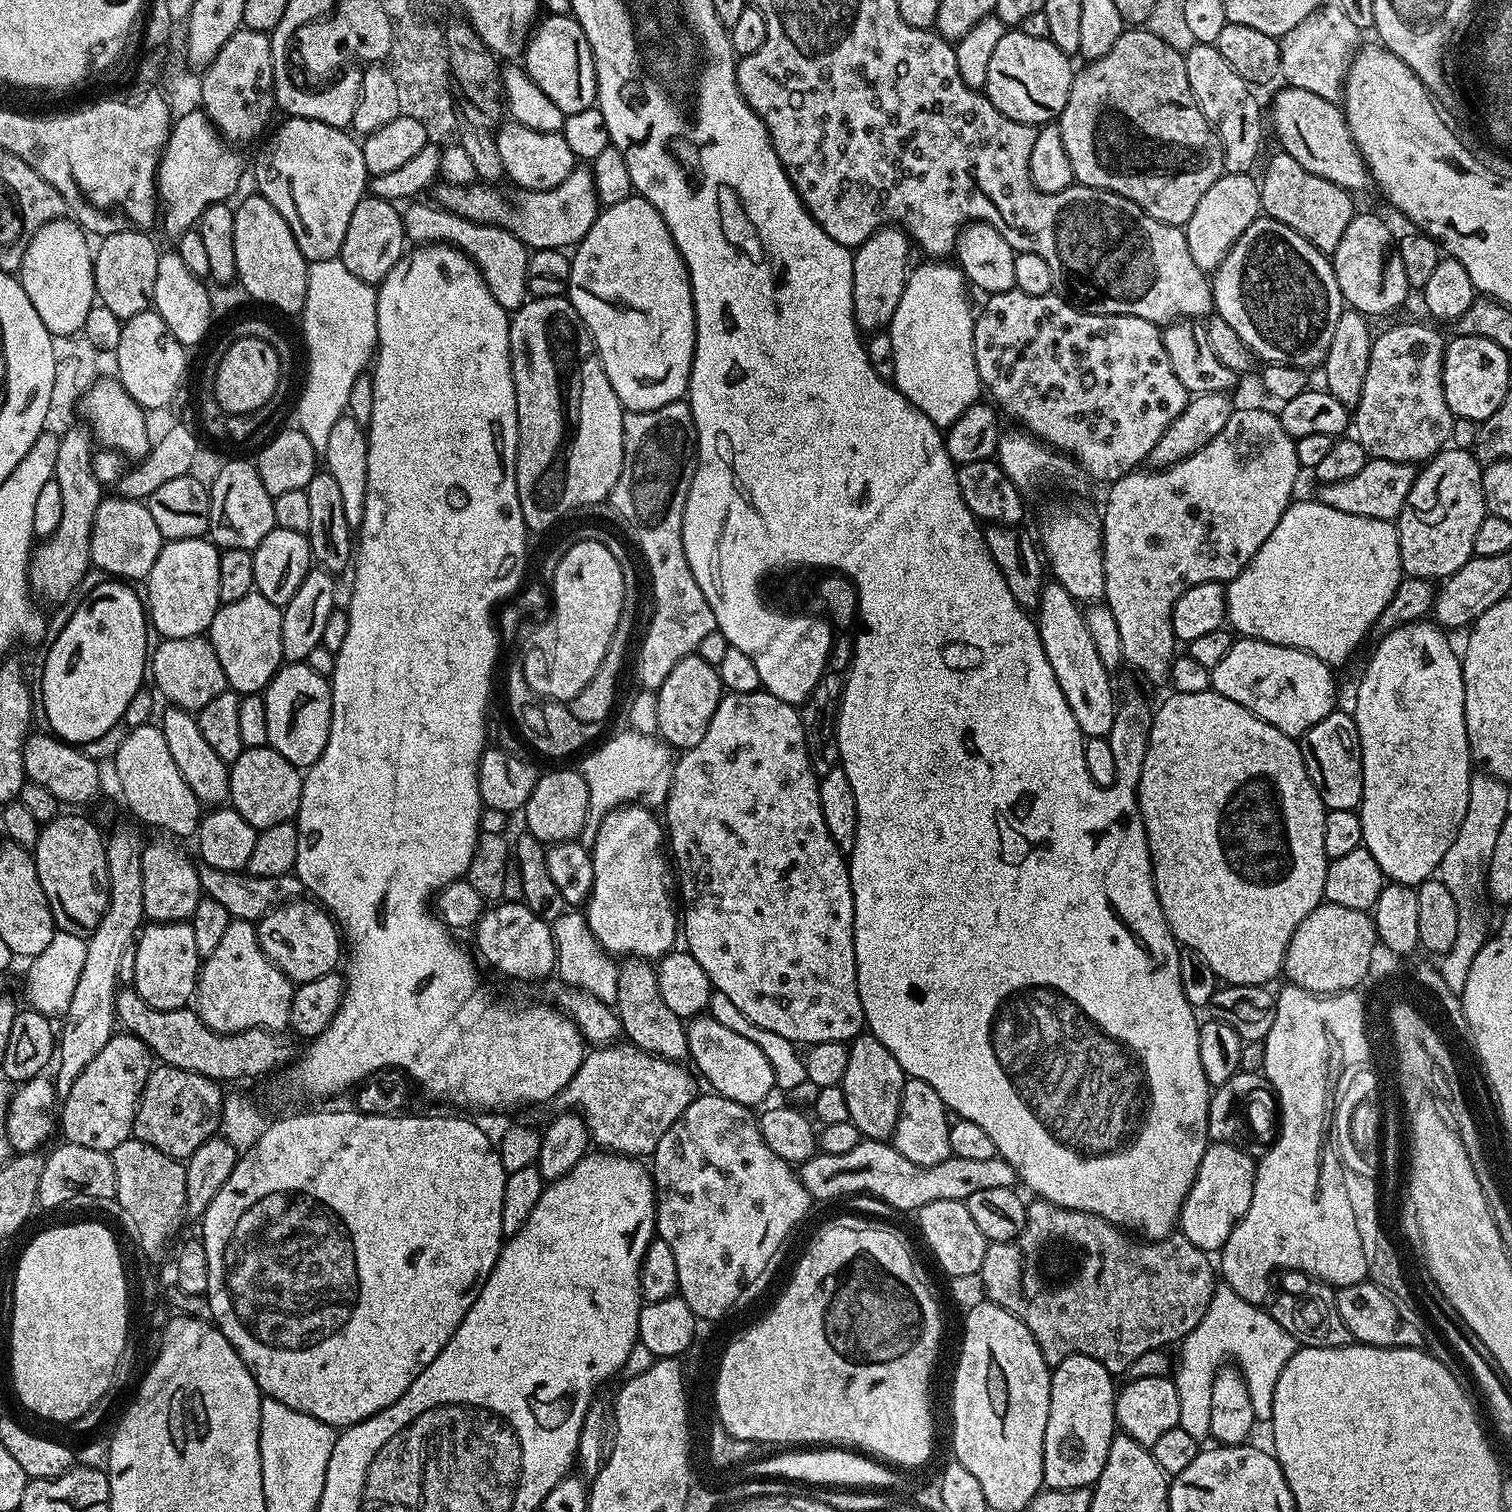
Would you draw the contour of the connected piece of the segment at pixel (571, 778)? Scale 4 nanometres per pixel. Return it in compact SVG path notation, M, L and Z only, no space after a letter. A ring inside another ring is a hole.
M556 768L539 777L522 809L522 819L527 835L538 838L545 846L566 842L579 837L588 821L590 794L586 790L583 771L572 768Z

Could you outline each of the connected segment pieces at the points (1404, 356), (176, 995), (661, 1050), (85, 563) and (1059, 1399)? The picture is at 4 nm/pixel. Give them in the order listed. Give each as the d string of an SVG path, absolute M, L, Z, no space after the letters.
M1431 323L1428 324L1396 324L1388 328L1384 333L1377 335L1372 341L1370 350L1370 370L1366 370L1366 386L1362 386L1362 398L1354 409L1354 438L1364 447L1365 452L1373 460L1389 460L1390 462L1402 462L1403 464L1419 465L1427 462L1449 443L1452 436L1452 423L1454 417L1450 406L1446 406L1446 394L1442 390L1442 362L1444 361L1445 337L1440 337L1440 332Z
M149 923L139 933L135 945L136 957L134 958L132 984L137 994L147 1004L158 1010L185 1007L196 995L196 982L202 963L202 958L198 954L198 946L194 943L194 930L191 923Z
M628 958L619 965L618 994L615 1010L620 1018L623 1035L637 1048L664 1060L684 1062L689 1059L685 1021L666 1006L658 990L656 969L639 958Z
M79 427L60 432L54 479L58 482L58 490L62 490L62 522L58 522L58 530L54 530L52 536L35 545L28 562L29 585L57 602L69 599L90 569L92 523L102 499L102 486L98 478L94 478L92 469L92 433L87 427Z
M1074 1354L1066 1357L1061 1364L1055 1365L1051 1369L1051 1374L1050 1414L1046 1418L1046 1434L1044 1435L1044 1483L1049 1488L1087 1488L1095 1485L1097 1478L1102 1474L1102 1466L1106 1466L1106 1458L1112 1445L1112 1438L1118 1432L1116 1422L1116 1394L1118 1388L1117 1385L1112 1385L1112 1380L1114 1380L1113 1373L1108 1372L1106 1366L1102 1366L1102 1362L1098 1362L1086 1354Z

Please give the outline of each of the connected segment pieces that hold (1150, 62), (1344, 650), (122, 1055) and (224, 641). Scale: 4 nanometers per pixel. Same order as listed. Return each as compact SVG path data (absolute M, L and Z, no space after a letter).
M1144 26L1129 27L1118 38L1118 42L1114 42L1114 46L1110 46L1107 54L1102 54L1102 58L1085 63L1083 65L1085 68L1081 72L1079 69L1073 75L1070 98L1066 98L1066 106L1058 118L1062 146L1066 146L1066 158L1070 158L1070 170L1075 183L1085 184L1087 188L1101 188L1116 196L1133 200L1135 204L1142 206L1142 210L1146 210L1146 214L1158 218L1158 222L1184 226L1194 214L1194 206L1198 206L1198 202L1202 202L1202 194L1206 194L1206 190L1210 190L1210 186L1214 186L1214 182L1218 182L1218 178L1224 175L1224 151L1216 136L1216 131L1212 128L1212 123L1202 114L1202 110L1190 90L1190 78L1186 78L1184 52L1176 49L1172 44L1167 44L1158 33L1147 32L1148 30Z
M1316 498L1299 500L1288 505L1258 554L1234 579L1227 581L1226 620L1231 631L1241 637L1297 648L1337 666L1350 659L1364 635L1373 631L1376 619L1386 610L1386 602L1398 590L1402 579L1398 530L1390 520L1342 514L1342 510L1334 510L1334 506L1321 504Z
M127 1030L117 1031L106 1046L86 1066L70 1094L62 1097L58 1108L58 1128L70 1144L90 1146L90 1150L112 1153L132 1136L132 1123L140 1095L154 1067L154 1057L137 1036Z
M255 590L248 592L246 598L238 598L238 602L221 604L206 636L212 641L214 654L218 654L218 662L222 662L222 670L231 691L237 694L260 694L272 681L284 660L283 617L281 605L270 602Z

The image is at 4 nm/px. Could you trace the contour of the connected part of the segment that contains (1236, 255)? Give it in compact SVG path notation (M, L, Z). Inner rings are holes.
M1265 215L1250 222L1250 226L1246 226L1231 250L1224 255L1224 261L1211 277L1210 295L1215 315L1235 326L1235 333L1246 342L1253 357L1260 359L1261 356L1264 364L1285 364L1305 370L1319 369L1323 365L1330 342L1334 342L1338 318L1346 310L1338 290L1338 278L1334 278L1331 259L1306 242L1302 234Z

